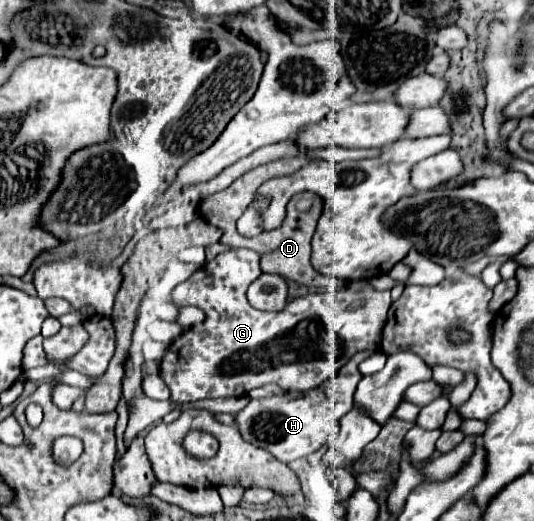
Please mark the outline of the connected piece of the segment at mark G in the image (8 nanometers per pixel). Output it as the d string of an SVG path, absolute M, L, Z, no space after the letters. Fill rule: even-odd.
M230 249L220 253L214 261L202 265L190 279L180 283L172 291L172 301L178 307L196 305L206 313L206 321L200 327L184 331L166 351L160 363L160 375L170 387L170 401L194 403L200 399L216 397L244 397L248 391L274 383L286 391L310 391L336 377L340 365L346 365L350 357L366 347L380 347L382 329L386 325L390 309L390 291L374 289L366 279L350 281L344 289L334 293L308 293L286 303L282 311L258 311L246 299L248 285L260 275L258 255L250 249Z

